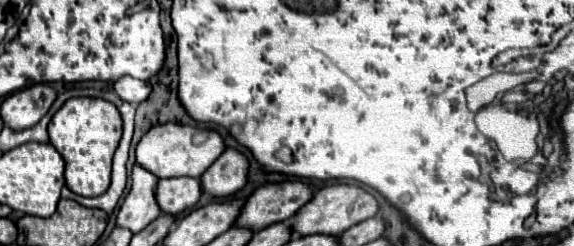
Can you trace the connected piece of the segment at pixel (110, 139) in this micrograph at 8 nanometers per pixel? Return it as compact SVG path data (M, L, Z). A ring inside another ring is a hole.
M70 98L48 124L50 144L66 162L66 186L80 196L100 196L110 186L112 158L122 138L122 118L114 104L102 98Z

